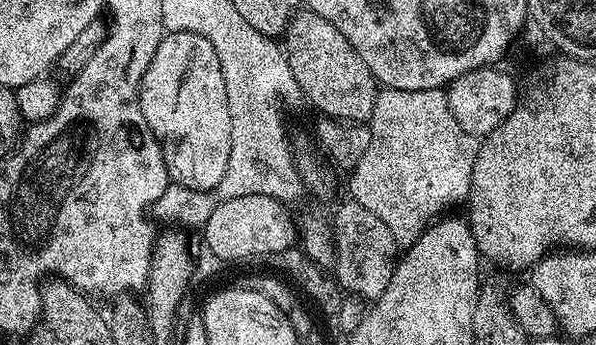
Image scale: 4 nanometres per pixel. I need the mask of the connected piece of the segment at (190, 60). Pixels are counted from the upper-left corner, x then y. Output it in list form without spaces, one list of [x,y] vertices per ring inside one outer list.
[[[166,32],[141,76],[139,104],[147,127],[161,145],[170,182],[177,184],[178,181],[181,189],[194,191],[207,191],[216,186],[226,170],[227,155],[231,153],[231,115],[227,111],[227,87],[223,87],[223,71],[211,43],[194,33]]]

